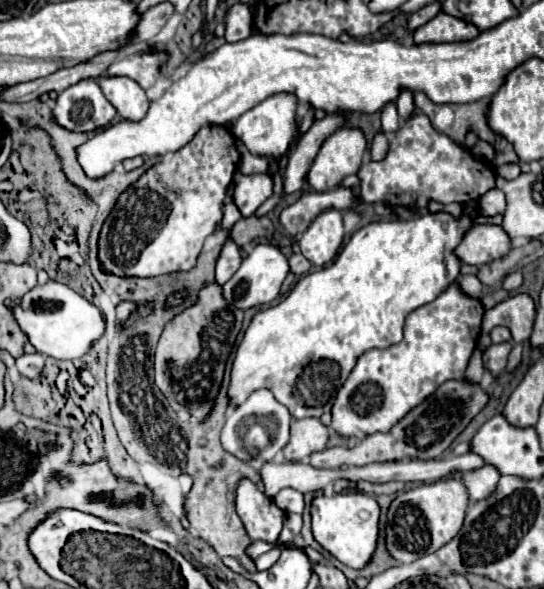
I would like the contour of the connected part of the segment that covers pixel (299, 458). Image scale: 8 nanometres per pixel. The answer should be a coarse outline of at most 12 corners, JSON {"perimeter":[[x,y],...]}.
{"perimeter":[[318,418],[294,420],[284,448],[290,462],[324,450],[328,428]]}

